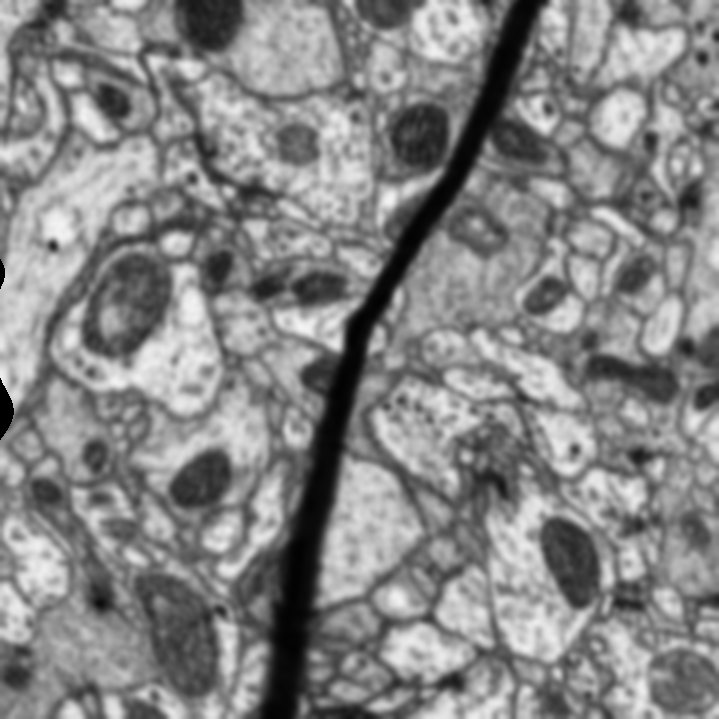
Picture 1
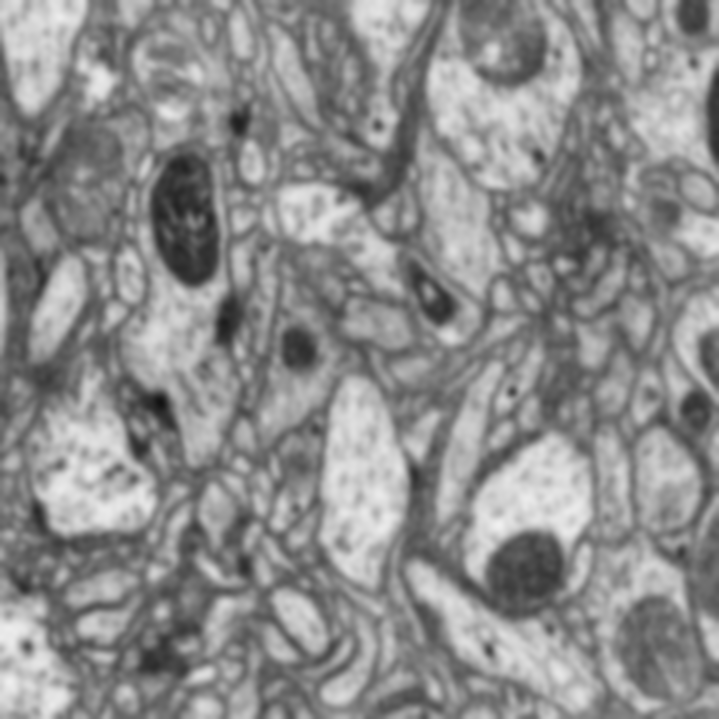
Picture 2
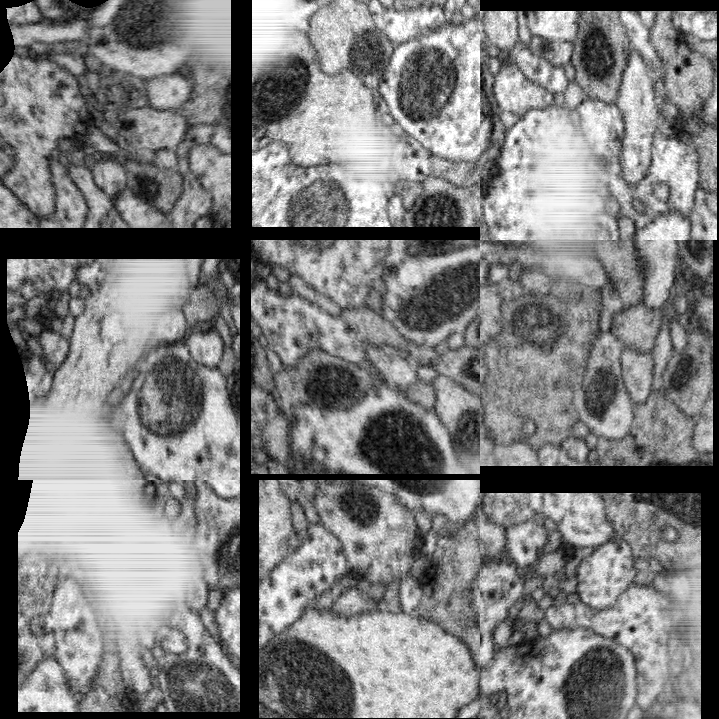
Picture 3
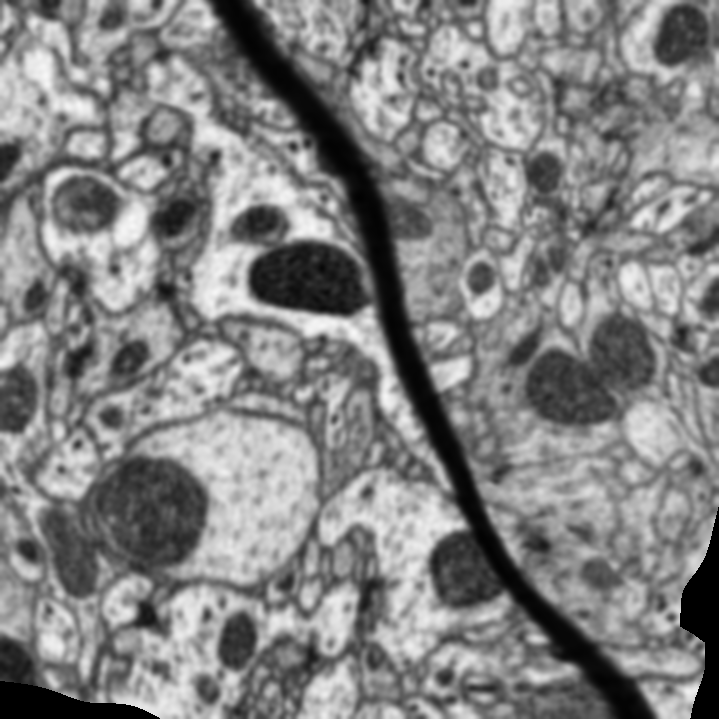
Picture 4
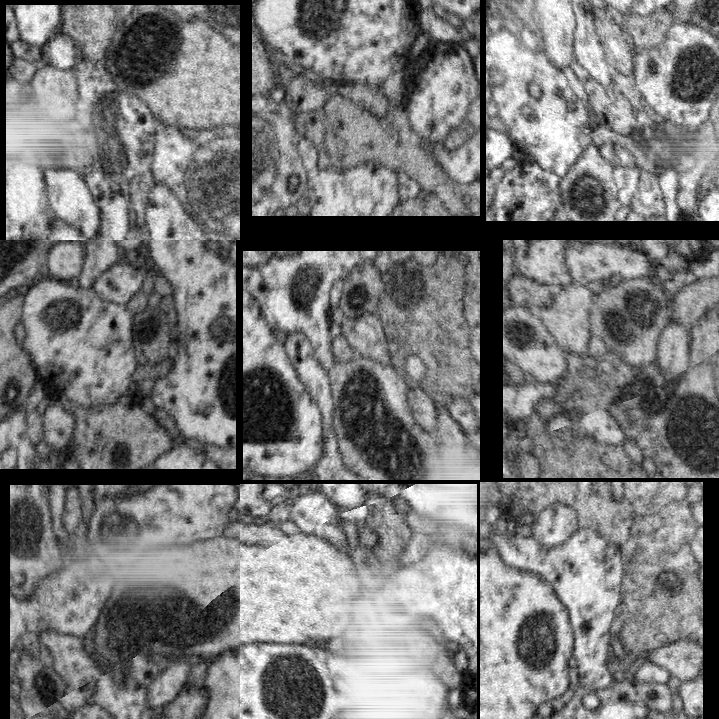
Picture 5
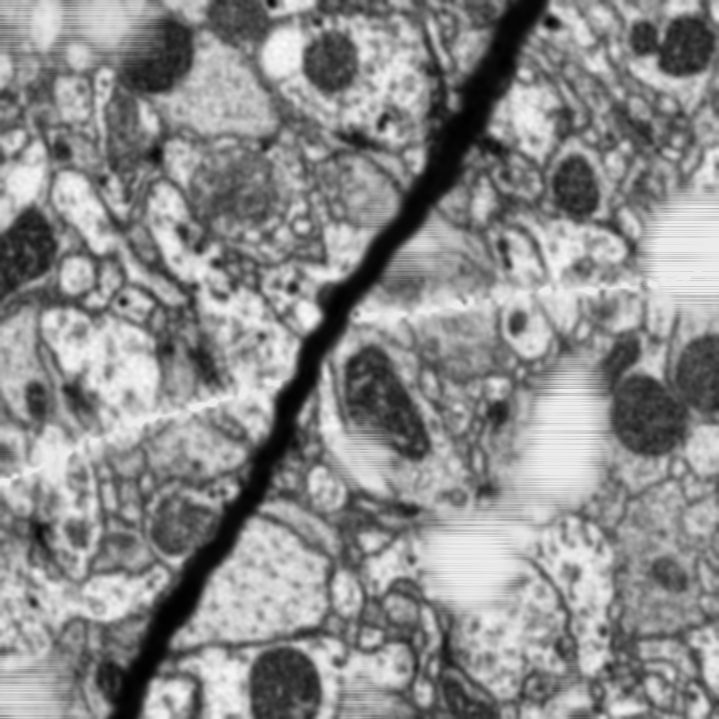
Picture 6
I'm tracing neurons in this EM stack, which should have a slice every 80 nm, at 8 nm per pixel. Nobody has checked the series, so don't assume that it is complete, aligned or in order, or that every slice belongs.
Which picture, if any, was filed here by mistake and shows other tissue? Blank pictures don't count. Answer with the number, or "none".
2

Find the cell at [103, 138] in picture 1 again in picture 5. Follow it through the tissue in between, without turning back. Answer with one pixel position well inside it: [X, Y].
[67, 191]

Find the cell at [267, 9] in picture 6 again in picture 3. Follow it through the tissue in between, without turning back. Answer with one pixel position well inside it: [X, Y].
[399, 26]

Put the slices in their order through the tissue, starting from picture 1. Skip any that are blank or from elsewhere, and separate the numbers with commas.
1, 3, 4, 5, 6

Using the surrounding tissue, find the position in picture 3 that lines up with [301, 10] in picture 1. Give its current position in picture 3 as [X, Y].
[353, 90]

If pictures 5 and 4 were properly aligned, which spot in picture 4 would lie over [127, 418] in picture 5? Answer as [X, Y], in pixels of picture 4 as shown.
[152, 311]

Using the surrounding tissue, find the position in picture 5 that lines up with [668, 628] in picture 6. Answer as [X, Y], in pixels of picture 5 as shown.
[666, 635]

